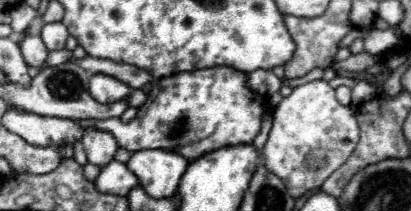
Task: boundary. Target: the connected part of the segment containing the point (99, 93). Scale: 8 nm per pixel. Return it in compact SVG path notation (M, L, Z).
M96 74L90 78L90 96L100 104L112 104L116 100L124 100L130 92L132 88L128 88L126 84L122 84L112 76Z

